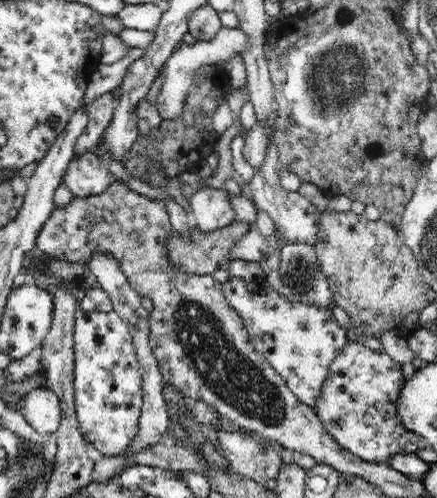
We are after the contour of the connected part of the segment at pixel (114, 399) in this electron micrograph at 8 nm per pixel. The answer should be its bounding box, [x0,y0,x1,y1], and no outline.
[73,311,142,456]

